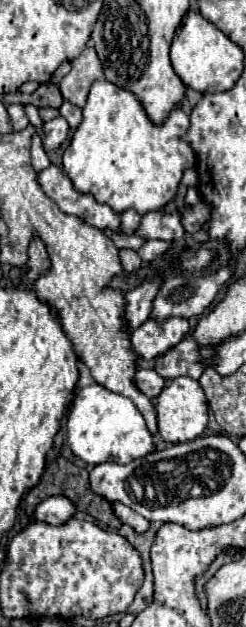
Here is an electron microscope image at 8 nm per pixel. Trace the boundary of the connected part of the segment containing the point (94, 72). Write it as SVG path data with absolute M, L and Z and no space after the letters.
M88 43L82 49L82 53L78 57L74 57L70 63L72 63L72 71L60 81L60 91L66 101L70 101L78 107L84 107L86 99L88 99L90 85L94 81L104 79L102 63L100 63L92 43Z

